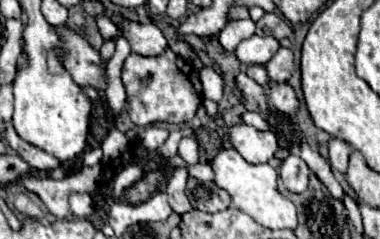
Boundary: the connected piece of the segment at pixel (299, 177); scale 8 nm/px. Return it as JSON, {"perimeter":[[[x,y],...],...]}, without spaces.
{"perimeter":[[[288,155],[282,163],[280,177],[288,191],[292,193],[304,193],[308,187],[308,165],[298,155]]]}

